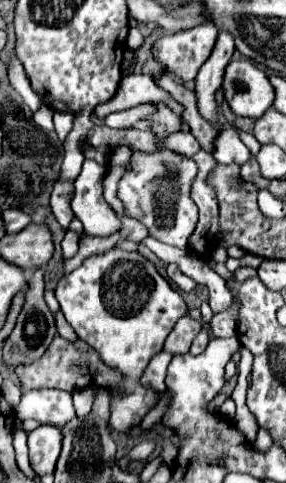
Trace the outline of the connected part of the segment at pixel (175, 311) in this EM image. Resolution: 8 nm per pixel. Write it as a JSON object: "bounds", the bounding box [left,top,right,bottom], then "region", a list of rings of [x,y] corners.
{"bounds":[54,248,188,434],"region":[[[120,248],[86,258],[78,270],[60,278],[54,294],[80,340],[92,346],[104,364],[122,374],[120,384],[112,388],[116,396],[110,402],[108,424],[112,430],[128,434],[158,402],[158,392],[142,386],[140,376],[150,358],[162,352],[174,324],[188,312],[184,298],[140,252]]]}

